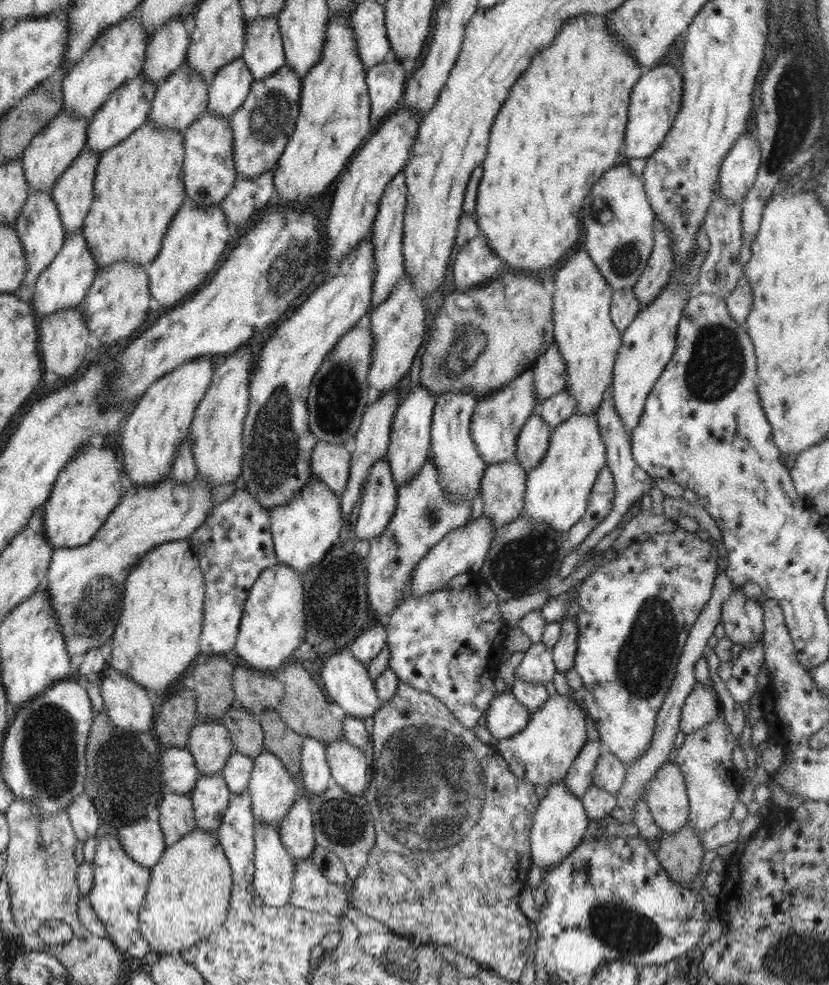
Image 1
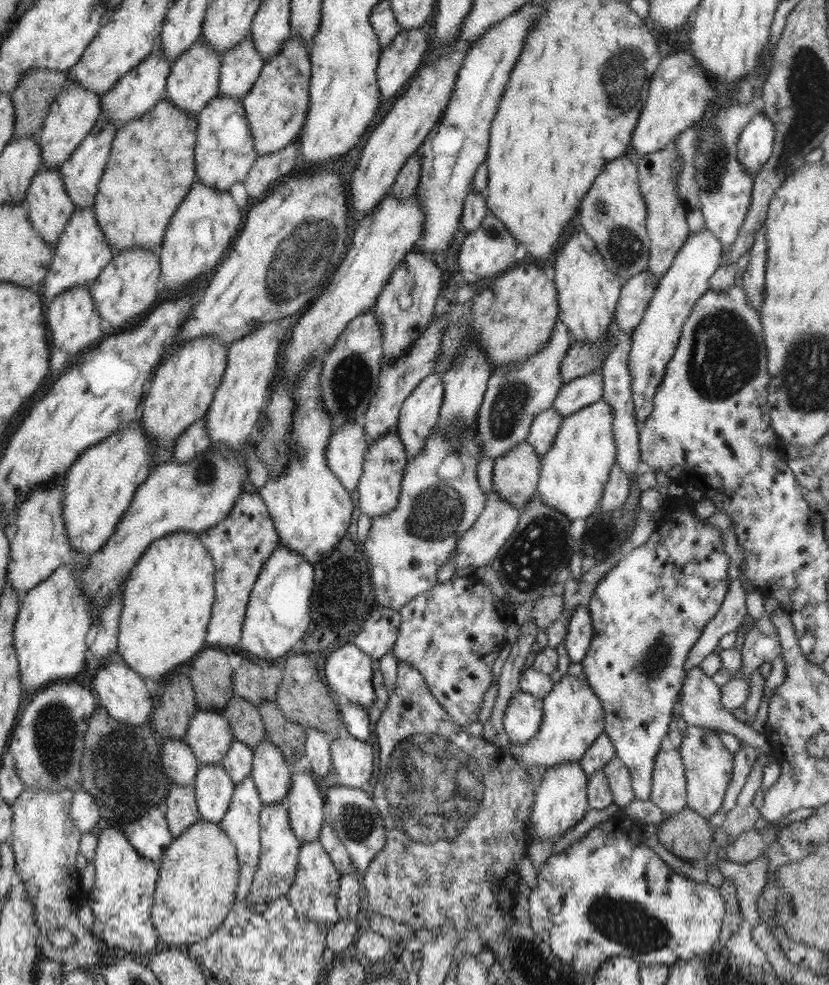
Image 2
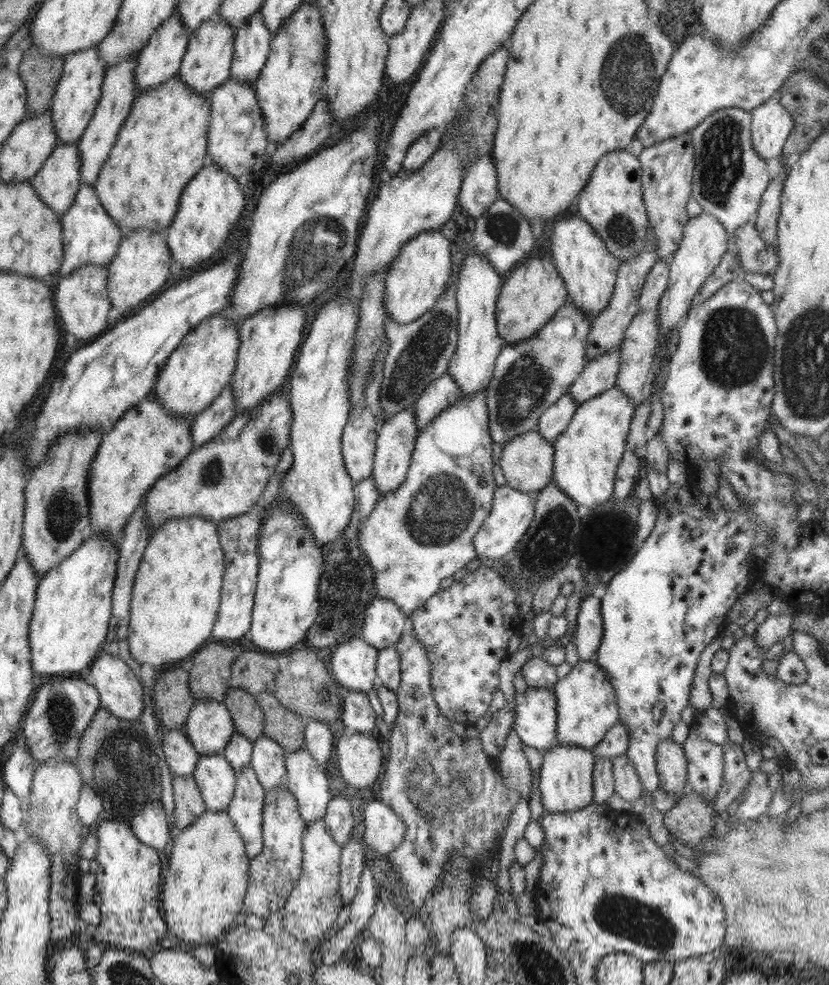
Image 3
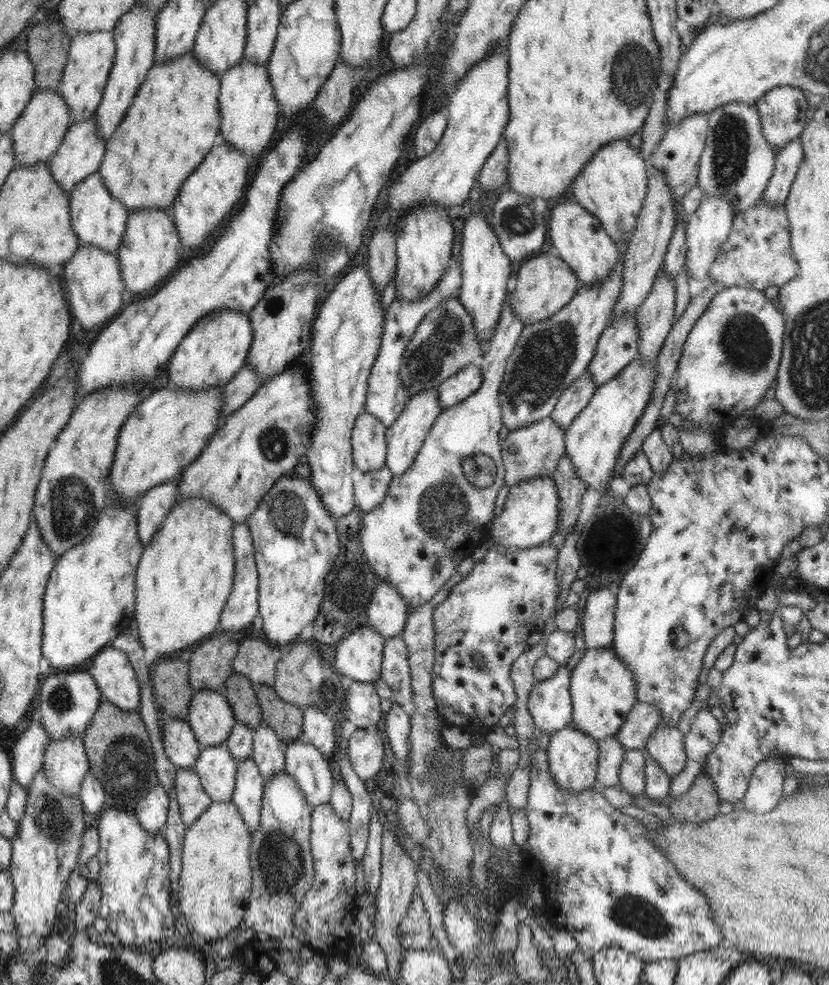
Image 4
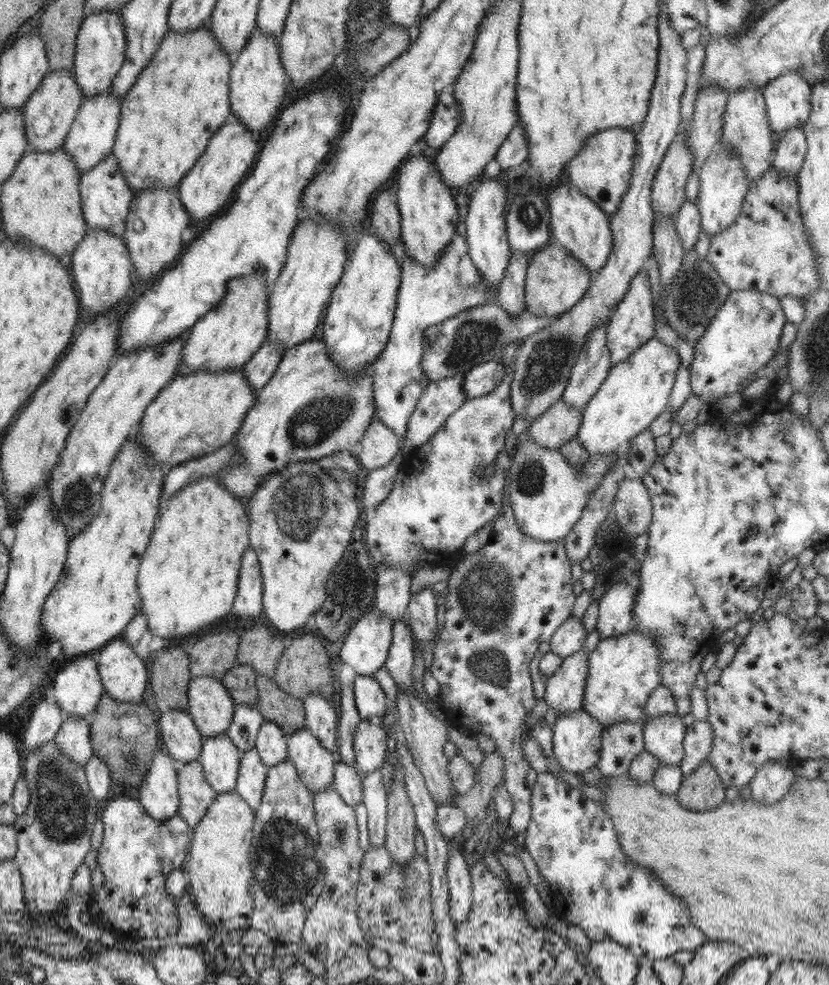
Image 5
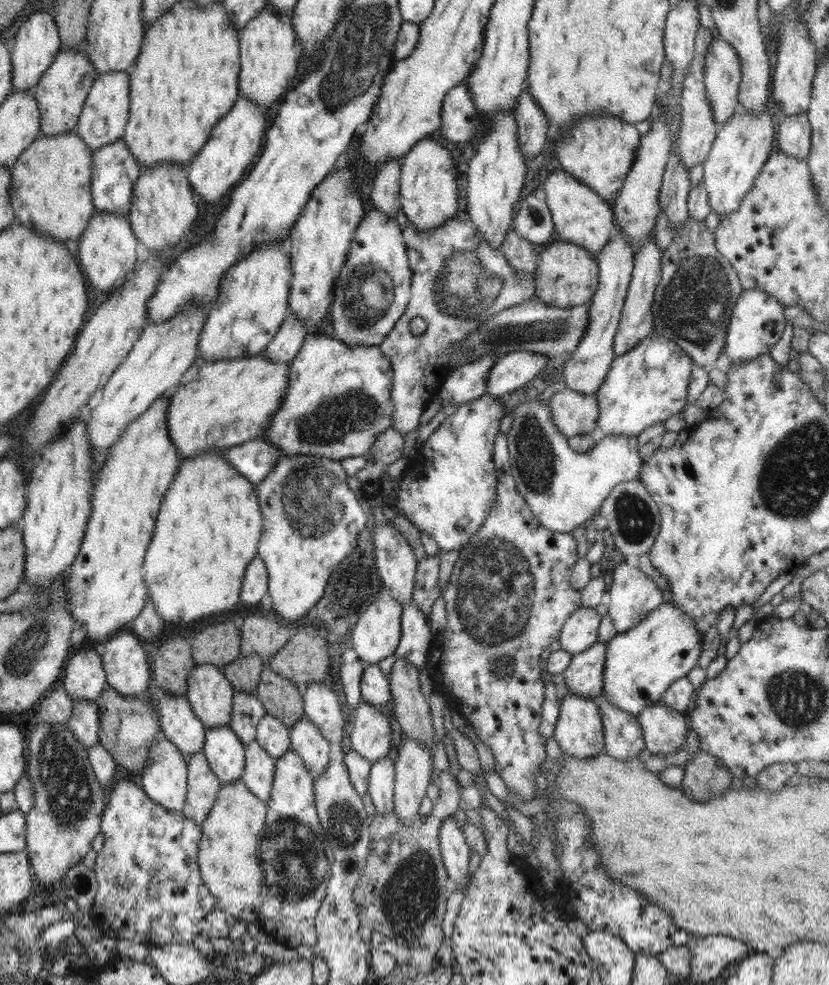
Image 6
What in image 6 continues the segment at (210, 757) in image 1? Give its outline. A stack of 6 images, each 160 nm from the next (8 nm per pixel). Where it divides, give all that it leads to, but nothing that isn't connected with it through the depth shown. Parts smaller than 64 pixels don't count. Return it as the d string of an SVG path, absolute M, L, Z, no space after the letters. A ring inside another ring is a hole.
M210 664L196 666L187 679L185 697L205 727L229 725L234 688L218 667Z

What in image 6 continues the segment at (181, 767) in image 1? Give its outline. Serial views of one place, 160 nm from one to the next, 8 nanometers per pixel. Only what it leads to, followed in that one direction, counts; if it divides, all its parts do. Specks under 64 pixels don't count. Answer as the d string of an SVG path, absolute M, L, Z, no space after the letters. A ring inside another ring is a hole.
M165 694L159 698L160 729L186 757L203 750L205 725L198 720L185 696Z

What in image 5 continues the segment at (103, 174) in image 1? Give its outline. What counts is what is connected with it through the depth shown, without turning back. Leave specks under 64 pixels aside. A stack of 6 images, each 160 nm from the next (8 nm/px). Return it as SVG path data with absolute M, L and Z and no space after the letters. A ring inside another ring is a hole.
M207 27L198 28L190 32L177 32L177 30L169 30L162 39L158 50L154 53L151 61L146 65L146 68L138 75L136 82L130 87L130 90L123 96L121 102L121 115L119 127L116 133L115 143L111 154L118 160L118 167L126 179L126 183L135 194L144 190L152 189L152 186L160 186L160 189L172 189L172 186L177 186L182 178L186 176L194 163L198 161L205 148L208 146L212 135L227 122L231 114L230 99L229 99L229 80L231 71L231 56L221 50L221 46L216 42L214 35L207 29Z

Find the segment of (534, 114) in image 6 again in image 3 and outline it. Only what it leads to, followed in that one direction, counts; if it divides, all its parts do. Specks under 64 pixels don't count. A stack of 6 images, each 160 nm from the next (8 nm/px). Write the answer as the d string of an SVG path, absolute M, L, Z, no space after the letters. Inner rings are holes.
M490 148L488 154L475 159L474 164L468 166L466 176L462 178L458 206L466 211L468 217L477 219L500 198L498 172L491 155L492 150Z

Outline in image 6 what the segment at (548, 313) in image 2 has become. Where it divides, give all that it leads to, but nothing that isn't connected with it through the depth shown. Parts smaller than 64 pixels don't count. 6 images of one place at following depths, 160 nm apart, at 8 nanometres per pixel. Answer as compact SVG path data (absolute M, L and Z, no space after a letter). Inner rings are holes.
M555 241L538 256L536 270L533 271L536 297L546 305L567 308L590 303L598 284L599 268L594 255L589 250L573 242Z

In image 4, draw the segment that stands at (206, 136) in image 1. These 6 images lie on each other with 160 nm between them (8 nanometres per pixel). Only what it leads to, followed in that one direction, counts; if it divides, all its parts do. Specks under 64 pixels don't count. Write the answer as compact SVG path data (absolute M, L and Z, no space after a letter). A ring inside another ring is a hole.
M243 58L238 64L221 73L219 79L219 141L229 142L249 158L258 156L270 144L280 114L279 104L269 81L267 65Z

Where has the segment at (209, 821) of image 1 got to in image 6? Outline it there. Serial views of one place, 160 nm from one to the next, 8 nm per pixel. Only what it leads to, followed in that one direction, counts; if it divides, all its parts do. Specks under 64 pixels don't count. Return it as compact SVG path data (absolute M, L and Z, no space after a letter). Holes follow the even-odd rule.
M229 725L206 727L202 752L221 785L236 783L243 775L245 746Z

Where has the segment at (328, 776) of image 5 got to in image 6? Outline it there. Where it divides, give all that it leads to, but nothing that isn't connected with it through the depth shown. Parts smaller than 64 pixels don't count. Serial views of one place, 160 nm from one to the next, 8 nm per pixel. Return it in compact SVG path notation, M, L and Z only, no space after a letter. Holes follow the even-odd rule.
M307 718L296 722L290 730L290 749L302 759L311 777L317 779L331 761L328 757L330 741Z

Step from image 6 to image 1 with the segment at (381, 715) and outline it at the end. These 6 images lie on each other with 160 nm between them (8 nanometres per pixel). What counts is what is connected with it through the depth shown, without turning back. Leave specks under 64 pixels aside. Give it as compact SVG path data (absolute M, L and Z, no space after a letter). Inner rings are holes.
M342 738L326 746L326 758L337 786L347 794L362 795L368 784L368 762L362 749Z

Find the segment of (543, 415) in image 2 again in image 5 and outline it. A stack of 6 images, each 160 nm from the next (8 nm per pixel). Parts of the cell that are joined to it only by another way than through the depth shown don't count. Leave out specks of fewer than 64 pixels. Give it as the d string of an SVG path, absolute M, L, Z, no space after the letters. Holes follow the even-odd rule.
M609 318L598 325L589 335L570 373L567 387L561 399L573 408L583 409L597 393L608 371L613 367L610 351L606 346Z

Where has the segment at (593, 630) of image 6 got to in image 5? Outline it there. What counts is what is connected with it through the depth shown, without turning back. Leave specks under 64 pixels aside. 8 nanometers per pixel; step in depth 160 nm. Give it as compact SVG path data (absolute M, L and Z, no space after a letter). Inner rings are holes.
M570 616L552 635L550 651L564 660L574 652L582 651L587 635L582 618Z

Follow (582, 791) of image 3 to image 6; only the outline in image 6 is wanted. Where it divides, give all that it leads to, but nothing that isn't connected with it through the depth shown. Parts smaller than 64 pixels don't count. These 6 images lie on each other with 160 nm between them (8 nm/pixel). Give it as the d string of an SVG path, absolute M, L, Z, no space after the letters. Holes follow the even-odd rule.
M568 692L567 696L562 699L562 703L559 704L559 718L553 736L558 742L561 752L570 756L592 758L604 752L603 724L595 699L584 698Z

